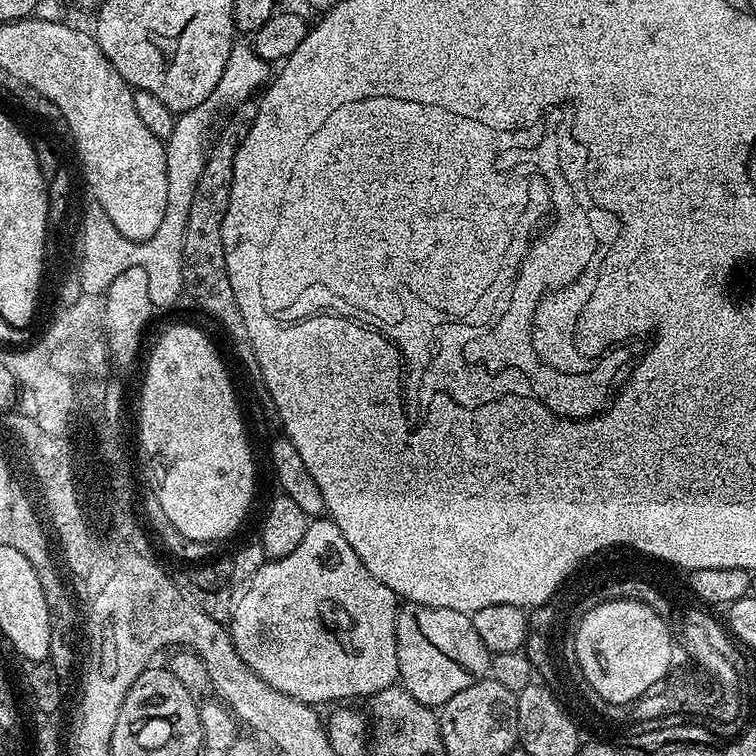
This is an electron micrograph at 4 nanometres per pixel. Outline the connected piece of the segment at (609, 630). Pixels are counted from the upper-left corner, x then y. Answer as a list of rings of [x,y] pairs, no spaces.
[[[610,600],[582,616],[576,627],[574,650],[586,682],[590,682],[606,702],[631,704],[670,672],[674,643],[669,634],[664,633],[664,623],[650,606],[637,600]]]

